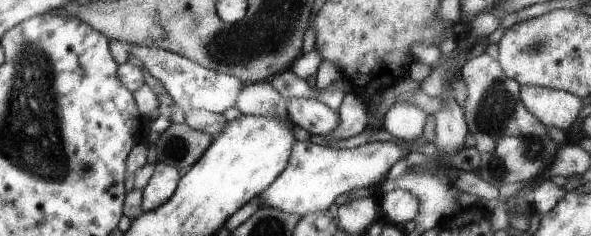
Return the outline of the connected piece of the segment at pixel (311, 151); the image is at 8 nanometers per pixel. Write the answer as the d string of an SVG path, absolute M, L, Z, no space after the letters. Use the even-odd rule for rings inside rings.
M422 135L409 142L411 145L408 148L403 143L375 141L352 149L333 149L309 140L297 141L292 147L288 166L275 182L261 193L262 205L303 217L315 211L325 211L340 194L351 192L355 188L373 189L375 186L381 186L398 160L413 152L417 144L427 142L428 140Z

